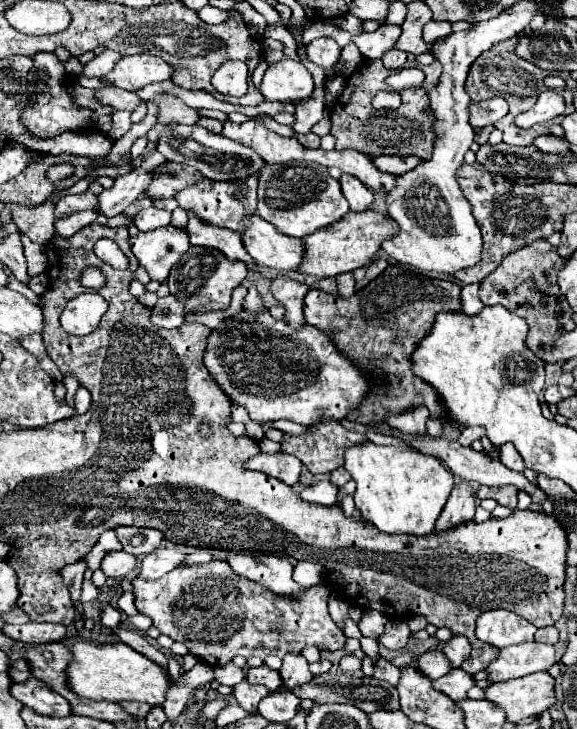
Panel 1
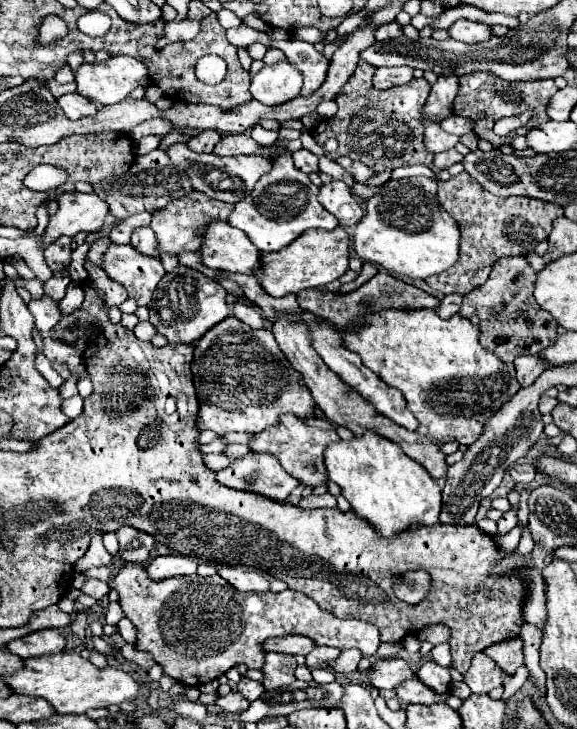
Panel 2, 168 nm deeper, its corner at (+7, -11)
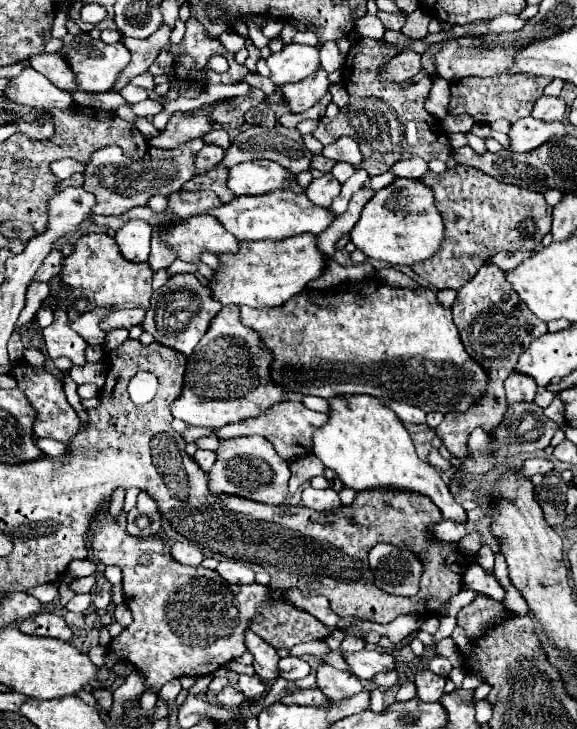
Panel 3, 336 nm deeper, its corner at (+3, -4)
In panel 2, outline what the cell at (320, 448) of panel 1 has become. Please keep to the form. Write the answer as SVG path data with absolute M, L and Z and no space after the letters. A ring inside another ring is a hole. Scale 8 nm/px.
M284 415L282 417L282 427L270 427L262 433L254 435L254 441L250 443L252 451L258 453L272 453L280 459L282 467L300 483L308 487L318 487L318 485L328 485L328 471L324 465L324 451L330 443L340 441L334 425L326 419L314 417L314 419L298 419L294 415Z

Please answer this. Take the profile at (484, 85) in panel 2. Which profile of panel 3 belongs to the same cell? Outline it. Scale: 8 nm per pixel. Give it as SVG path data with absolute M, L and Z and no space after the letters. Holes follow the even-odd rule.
M506 74L490 76L490 78L468 76L468 78L462 78L450 86L452 98L448 104L448 114L464 114L466 112L466 114L474 116L474 120L478 124L486 124L486 122L490 124L498 118L514 122L514 120L520 120L532 112L534 102L542 96L542 90L550 82L552 80L546 76L538 76L538 78L530 78L530 80L526 80L526 76L518 76L518 80L510 80Z

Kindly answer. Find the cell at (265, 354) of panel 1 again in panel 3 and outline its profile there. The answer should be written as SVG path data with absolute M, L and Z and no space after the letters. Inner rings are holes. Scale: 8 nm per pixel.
M232 304L214 316L198 348L186 358L182 394L172 402L170 412L190 426L220 428L242 418L260 416L270 404L282 402L284 394L284 388L270 384L270 352L262 352L258 336L242 326L240 310Z

